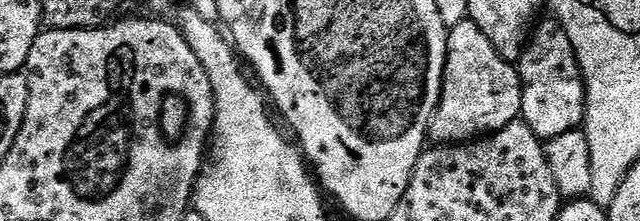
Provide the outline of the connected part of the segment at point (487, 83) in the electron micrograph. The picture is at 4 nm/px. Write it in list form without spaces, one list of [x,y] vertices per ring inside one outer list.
[[[474,21],[458,22],[448,34],[448,57],[444,63],[440,105],[428,123],[428,140],[436,146],[451,146],[483,138],[502,130],[507,124],[517,123],[521,119],[521,106],[519,71],[500,57],[490,38],[478,30]]]

